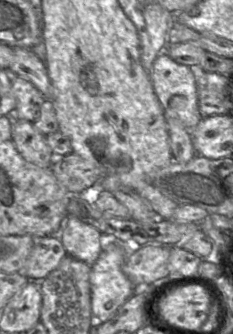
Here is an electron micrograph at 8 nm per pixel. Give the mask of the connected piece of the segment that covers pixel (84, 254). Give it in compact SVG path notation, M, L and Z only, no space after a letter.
M67 216L59 233L67 255L92 266L103 249L103 235L95 227L74 216Z

